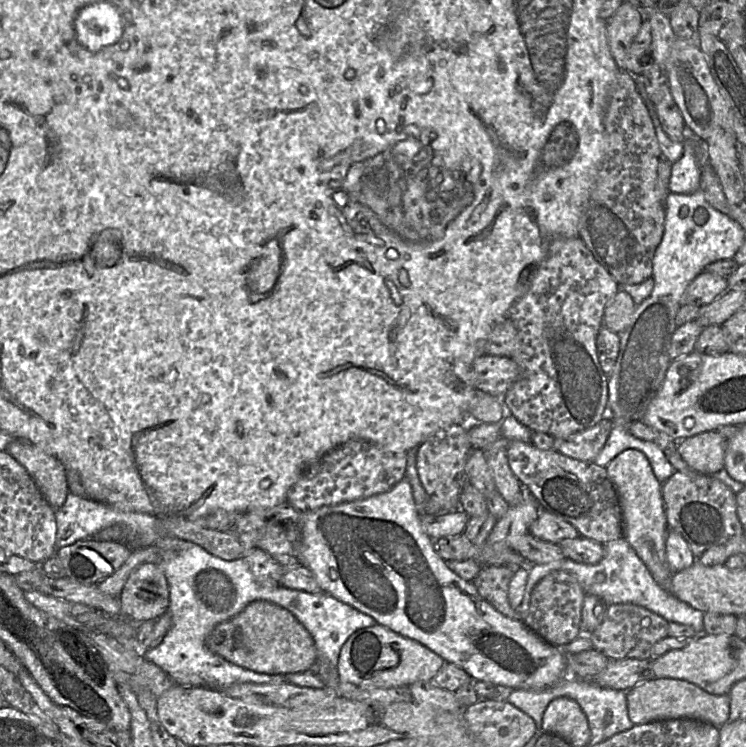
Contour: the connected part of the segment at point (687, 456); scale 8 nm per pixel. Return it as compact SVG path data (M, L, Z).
M709 431L680 440L676 448L691 469L713 475L724 469L727 442L719 432Z

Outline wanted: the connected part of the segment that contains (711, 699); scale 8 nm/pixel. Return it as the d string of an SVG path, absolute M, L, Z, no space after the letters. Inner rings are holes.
M654 678L637 684L627 691L626 702L628 717L634 725L686 718L719 727L727 721L730 713L728 695L710 694L690 682L673 678Z

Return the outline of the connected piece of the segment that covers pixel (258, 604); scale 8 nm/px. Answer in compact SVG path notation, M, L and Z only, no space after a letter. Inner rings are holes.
M253 601L236 616L217 624L206 637L205 646L234 665L263 674L306 672L318 659L305 627L291 612L267 601Z

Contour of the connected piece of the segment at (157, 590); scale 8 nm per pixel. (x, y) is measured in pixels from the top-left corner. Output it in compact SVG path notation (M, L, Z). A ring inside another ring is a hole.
M156 563L141 564L129 576L119 598L125 619L138 622L156 620L169 608L167 578Z

